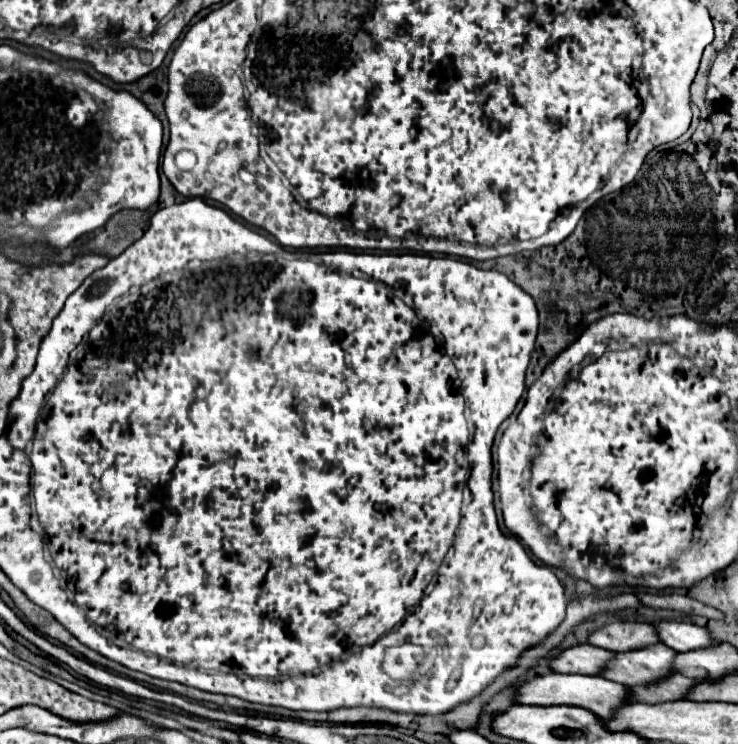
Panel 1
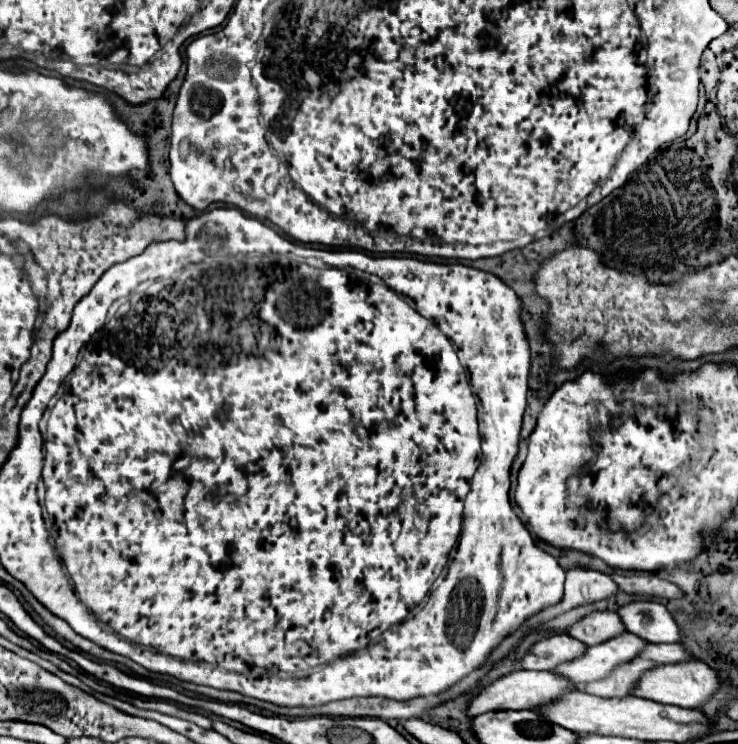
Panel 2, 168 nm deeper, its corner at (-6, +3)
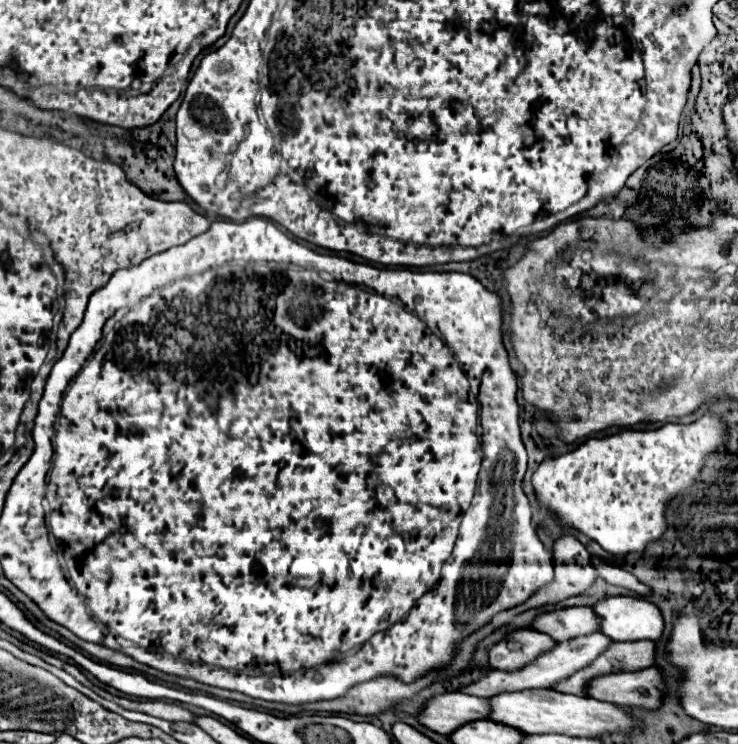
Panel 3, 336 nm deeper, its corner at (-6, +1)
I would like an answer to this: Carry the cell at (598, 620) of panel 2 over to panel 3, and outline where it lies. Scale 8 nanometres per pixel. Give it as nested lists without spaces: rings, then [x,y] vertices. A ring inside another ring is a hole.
[[[566,607],[550,613],[536,615],[532,619],[532,629],[550,635],[554,641],[574,639],[576,635],[590,635],[596,631],[600,619],[590,607]]]

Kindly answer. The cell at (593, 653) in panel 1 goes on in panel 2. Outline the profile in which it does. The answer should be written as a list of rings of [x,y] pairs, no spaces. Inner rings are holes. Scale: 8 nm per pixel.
[[[566,633],[552,635],[532,647],[532,651],[520,661],[520,669],[554,669],[562,663],[580,659],[586,651],[586,645]]]

